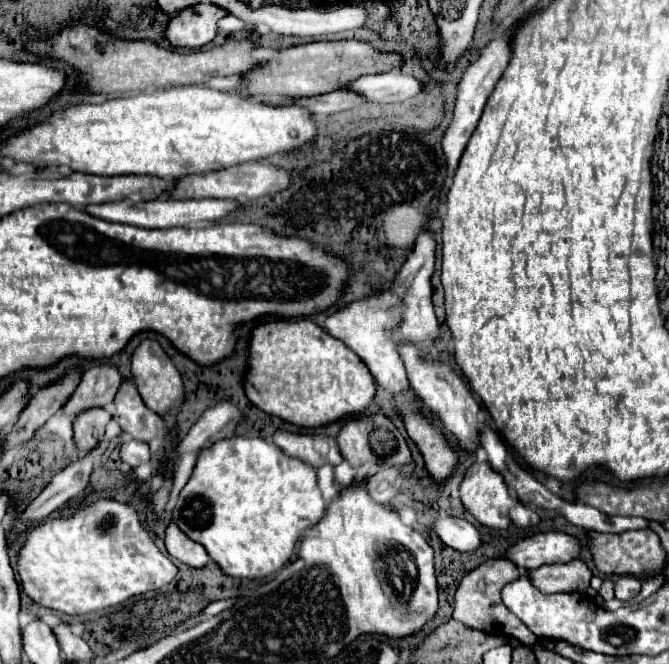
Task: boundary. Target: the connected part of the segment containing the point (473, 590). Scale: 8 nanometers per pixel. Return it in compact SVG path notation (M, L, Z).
M490 559L490 561L482 563L480 567L476 567L474 571L470 571L458 585L456 603L454 603L454 619L462 621L464 625L468 625L472 629L480 629L486 633L504 633L504 635L518 639L520 643L534 645L538 641L538 637L534 637L534 633L526 631L524 623L516 615L512 615L500 599L502 587L506 583L514 581L518 575L520 575L520 569L506 559Z

